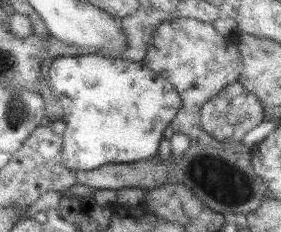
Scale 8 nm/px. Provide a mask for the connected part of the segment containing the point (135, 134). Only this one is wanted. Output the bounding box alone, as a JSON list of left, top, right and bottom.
[48,52,181,171]

